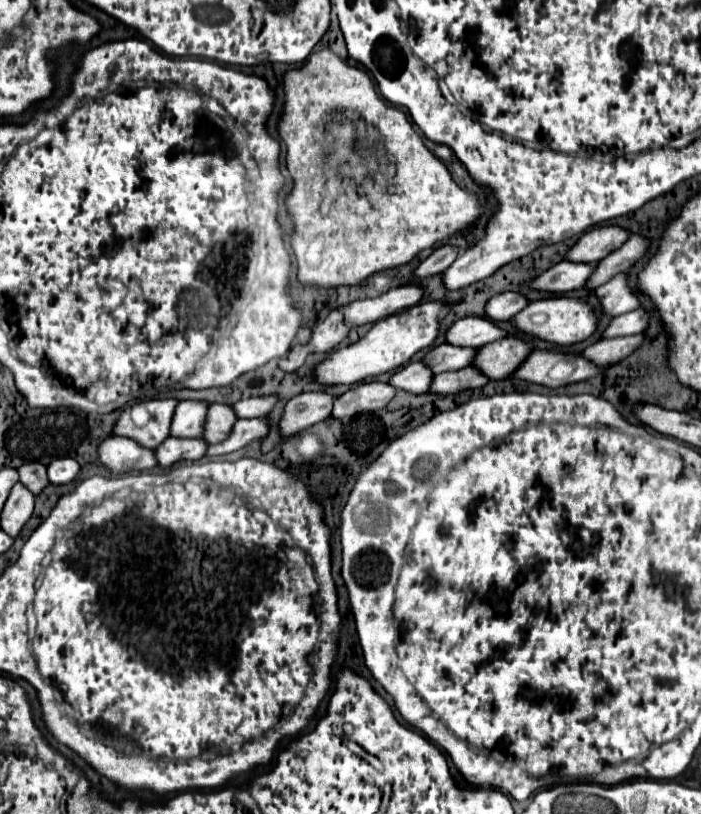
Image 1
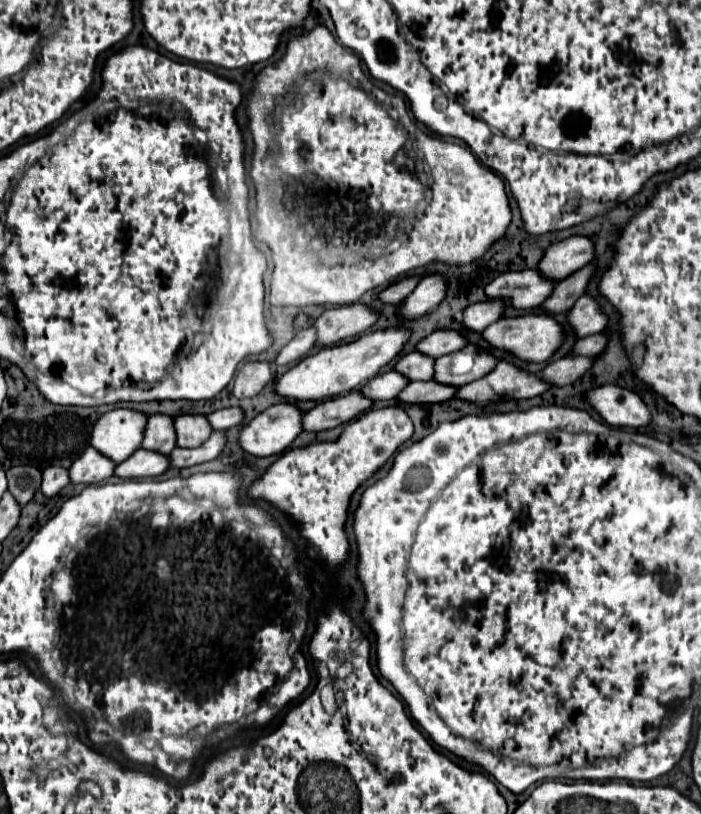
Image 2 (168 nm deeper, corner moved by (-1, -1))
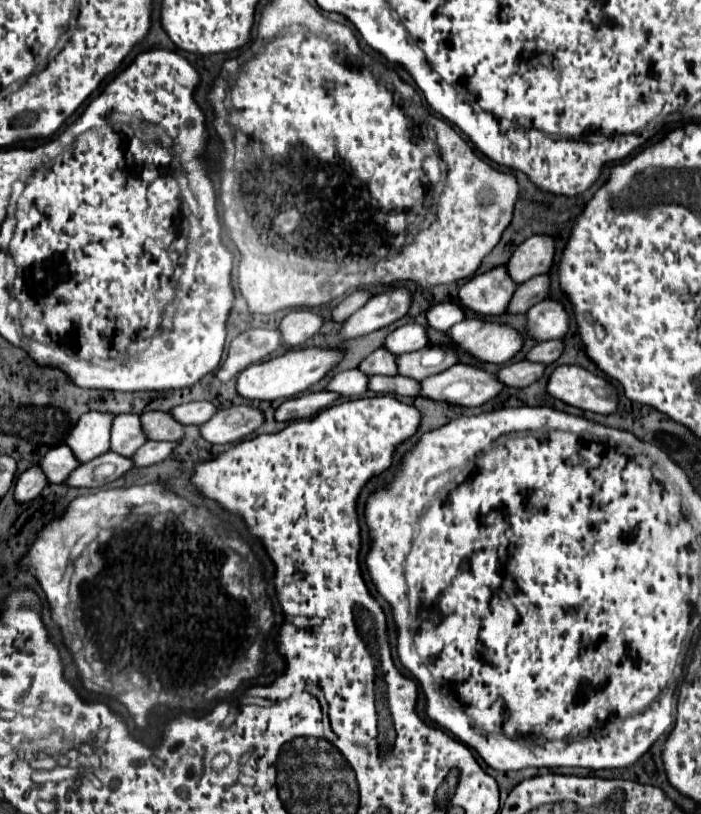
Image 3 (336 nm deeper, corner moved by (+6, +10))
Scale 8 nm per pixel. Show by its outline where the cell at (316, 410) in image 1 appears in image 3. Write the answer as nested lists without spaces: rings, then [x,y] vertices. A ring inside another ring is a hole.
[[[233,405],[229,409],[217,411],[205,425],[201,425],[201,435],[211,443],[239,443],[241,439],[253,435],[265,423],[265,413],[251,405]]]

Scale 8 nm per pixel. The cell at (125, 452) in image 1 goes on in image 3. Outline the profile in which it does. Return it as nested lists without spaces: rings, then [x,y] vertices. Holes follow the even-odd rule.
[[[59,445],[51,449],[39,461],[39,465],[43,467],[49,483],[63,483],[69,477],[69,473],[73,473],[73,469],[77,469],[81,463],[73,457],[73,451],[67,445]]]

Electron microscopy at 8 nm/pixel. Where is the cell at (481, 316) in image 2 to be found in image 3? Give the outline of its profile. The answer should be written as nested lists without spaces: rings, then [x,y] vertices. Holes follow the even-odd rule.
[[[451,301],[439,303],[427,313],[429,327],[433,327],[437,331],[447,331],[447,329],[451,329],[451,325],[461,323],[463,319],[465,319],[465,309],[459,303],[451,303]]]

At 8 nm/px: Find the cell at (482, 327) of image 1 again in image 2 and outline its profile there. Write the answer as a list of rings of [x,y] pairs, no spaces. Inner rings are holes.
[[[436,330],[416,344],[416,352],[430,356],[430,358],[438,358],[444,354],[452,354],[464,348],[466,344],[468,342],[464,340],[464,336],[456,330]]]

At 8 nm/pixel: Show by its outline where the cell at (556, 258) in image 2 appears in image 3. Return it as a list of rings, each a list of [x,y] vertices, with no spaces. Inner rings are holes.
[[[533,235],[523,241],[507,263],[515,283],[525,283],[535,275],[547,273],[555,261],[555,241],[547,235]]]

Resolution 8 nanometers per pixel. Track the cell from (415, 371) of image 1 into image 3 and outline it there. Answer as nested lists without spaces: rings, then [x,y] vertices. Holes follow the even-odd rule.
[[[361,369],[341,371],[341,373],[337,373],[331,379],[327,391],[335,391],[335,393],[339,393],[343,397],[359,397],[359,395],[367,393],[367,389],[369,389],[369,377],[371,375],[367,375]]]

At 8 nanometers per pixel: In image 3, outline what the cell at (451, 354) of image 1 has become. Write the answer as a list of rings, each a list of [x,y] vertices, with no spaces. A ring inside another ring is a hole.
[[[381,347],[373,351],[365,361],[361,361],[359,369],[365,369],[373,375],[397,375],[397,355]]]

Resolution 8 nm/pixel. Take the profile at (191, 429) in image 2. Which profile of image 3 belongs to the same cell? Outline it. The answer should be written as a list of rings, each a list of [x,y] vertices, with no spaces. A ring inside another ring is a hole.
[[[149,411],[141,415],[143,429],[149,439],[153,441],[179,441],[185,437],[185,425],[173,421],[165,411]]]

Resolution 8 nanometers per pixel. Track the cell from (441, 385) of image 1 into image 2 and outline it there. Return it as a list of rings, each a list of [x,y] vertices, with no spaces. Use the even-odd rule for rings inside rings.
[[[434,380],[428,382],[410,382],[404,392],[400,392],[396,398],[406,404],[436,404],[450,400],[454,396],[456,388],[446,384],[434,384]]]

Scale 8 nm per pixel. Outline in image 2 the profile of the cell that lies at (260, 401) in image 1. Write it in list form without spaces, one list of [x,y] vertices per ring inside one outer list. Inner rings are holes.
[[[224,408],[208,414],[206,420],[212,426],[212,430],[228,430],[244,422],[244,412],[240,408]]]

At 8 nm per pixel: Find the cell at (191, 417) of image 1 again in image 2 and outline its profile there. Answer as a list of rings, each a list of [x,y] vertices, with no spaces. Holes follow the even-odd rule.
[[[150,416],[140,448],[164,456],[172,452],[172,448],[176,448],[176,432],[172,432],[172,420],[168,420],[168,416]]]

